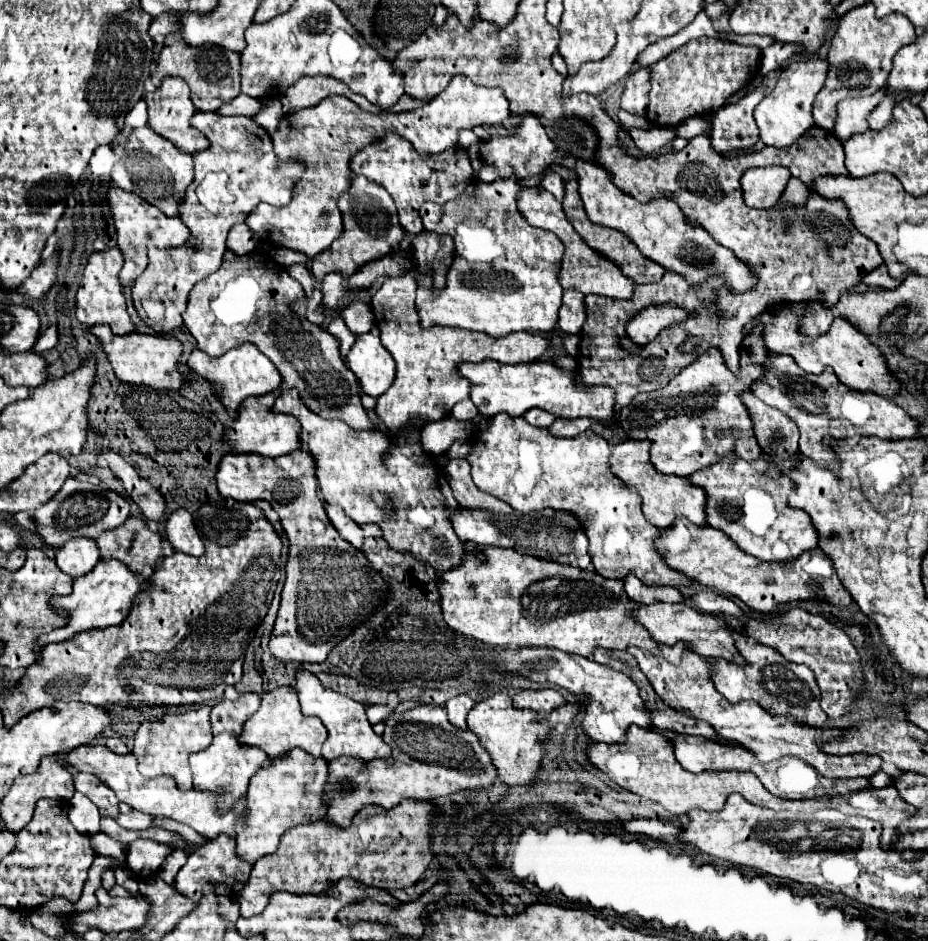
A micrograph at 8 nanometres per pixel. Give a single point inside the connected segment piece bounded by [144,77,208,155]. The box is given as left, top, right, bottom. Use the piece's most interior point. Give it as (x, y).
(169, 108)

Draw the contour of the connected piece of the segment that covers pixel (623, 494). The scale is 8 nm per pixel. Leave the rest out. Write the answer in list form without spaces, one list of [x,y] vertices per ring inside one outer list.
[[[494,415],[488,419],[486,429],[472,431],[468,443],[470,443],[470,453],[466,455],[466,461],[472,467],[472,481],[476,483],[476,487],[484,493],[490,493],[506,501],[512,509],[516,509],[522,515],[540,511],[544,507],[552,507],[554,511],[566,511],[574,515],[588,537],[590,543],[588,555],[592,557],[592,563],[602,577],[622,579],[634,573],[644,585],[672,585],[672,587],[690,585],[690,579],[666,567],[666,563],[654,549],[654,539],[656,535],[660,535],[658,527],[654,527],[642,517],[640,497],[610,473],[610,465],[608,465],[610,443],[600,435],[596,435],[594,431],[586,431],[572,439],[562,439],[550,435],[548,429],[526,423],[524,417],[510,419],[510,415]]]

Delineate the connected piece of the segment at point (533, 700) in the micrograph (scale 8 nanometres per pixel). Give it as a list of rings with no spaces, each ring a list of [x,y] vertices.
[[[520,689],[512,697],[516,709],[530,709],[536,713],[536,721],[542,721],[550,711],[564,705],[566,699],[556,689],[542,689],[542,691],[528,691]]]

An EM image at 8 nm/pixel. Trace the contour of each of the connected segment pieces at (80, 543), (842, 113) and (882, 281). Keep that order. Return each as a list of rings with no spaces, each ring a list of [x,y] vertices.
[[[86,537],[70,539],[62,549],[56,551],[58,567],[72,577],[86,575],[88,571],[94,569],[98,561],[100,561],[100,551],[96,547],[96,541]]]
[[[876,91],[870,97],[854,97],[854,99],[844,99],[838,103],[838,117],[834,125],[834,135],[840,141],[846,141],[854,133],[862,133],[868,129],[868,113],[884,99],[882,91]]]
[[[880,265],[880,267],[876,267],[874,271],[866,273],[866,277],[862,277],[862,283],[864,283],[864,285],[870,285],[870,287],[894,289],[894,287],[896,287],[896,285],[900,285],[900,283],[902,283],[902,281],[904,281],[908,275],[910,275],[910,273],[902,275],[902,279],[894,279],[894,277],[890,277],[890,275],[888,275],[886,267],[884,267],[884,265]]]

